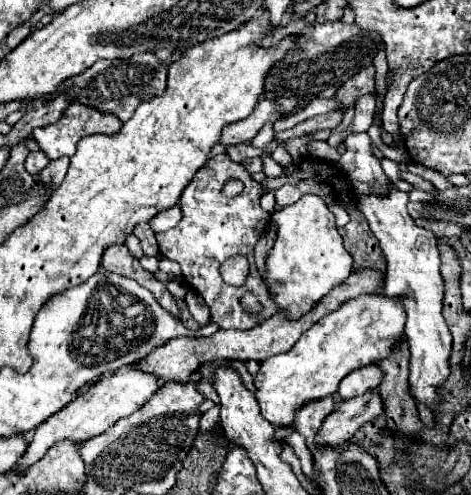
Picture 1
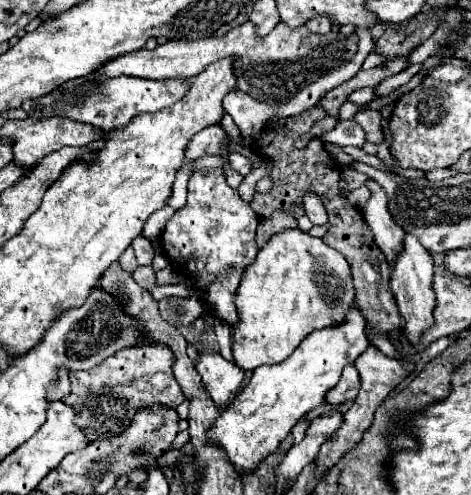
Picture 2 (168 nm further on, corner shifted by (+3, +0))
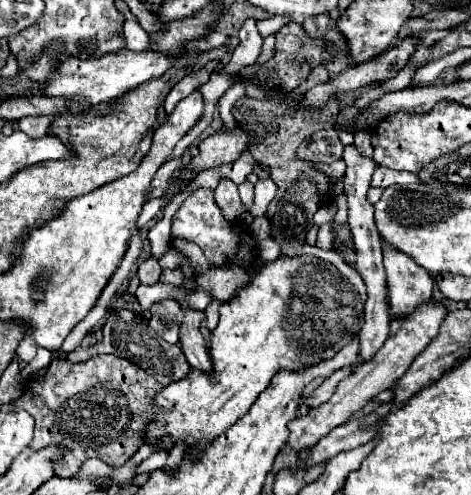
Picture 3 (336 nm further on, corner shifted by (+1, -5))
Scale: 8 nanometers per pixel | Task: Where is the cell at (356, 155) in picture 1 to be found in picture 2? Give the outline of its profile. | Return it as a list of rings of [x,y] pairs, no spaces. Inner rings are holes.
[[[368,179],[366,187],[372,191],[372,197],[362,209],[364,219],[374,233],[376,245],[392,263],[398,257],[398,253],[404,249],[404,231],[392,221],[386,205],[386,193],[380,191],[380,185],[374,185],[374,181]]]

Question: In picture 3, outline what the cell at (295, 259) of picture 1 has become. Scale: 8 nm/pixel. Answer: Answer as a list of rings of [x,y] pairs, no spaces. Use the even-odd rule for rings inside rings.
[[[282,254],[266,262],[236,298],[220,306],[220,322],[210,338],[214,372],[206,376],[192,370],[186,380],[174,382],[158,392],[154,404],[166,412],[160,412],[148,422],[144,438],[154,442],[170,434],[174,442],[184,440],[186,448],[198,446],[202,450],[206,442],[212,442],[250,410],[278,370],[302,370],[332,358],[358,336],[362,318],[364,304],[360,296],[330,262],[308,254],[294,258]],[[296,318],[300,318],[296,328],[302,332],[294,332]]]

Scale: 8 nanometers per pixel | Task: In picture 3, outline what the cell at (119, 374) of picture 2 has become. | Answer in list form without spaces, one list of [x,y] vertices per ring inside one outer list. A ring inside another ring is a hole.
[[[98,354],[78,364],[54,360],[44,378],[24,384],[24,394],[14,400],[14,406],[34,414],[36,430],[30,448],[38,450],[54,442],[68,446],[56,474],[72,476],[88,458],[100,458],[114,468],[122,466],[142,446],[142,426],[154,416],[154,394],[162,388],[134,362],[114,354]]]

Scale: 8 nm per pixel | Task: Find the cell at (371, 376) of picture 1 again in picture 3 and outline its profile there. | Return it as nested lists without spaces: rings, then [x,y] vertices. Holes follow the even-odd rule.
[[[346,366],[346,368],[342,368],[342,370],[336,370],[332,376],[328,376],[328,378],[322,382],[322,386],[320,386],[320,388],[316,388],[316,392],[314,392],[310,398],[306,398],[308,406],[316,408],[316,406],[320,406],[320,404],[328,402],[328,400],[332,398],[332,394],[334,394],[334,390],[336,390],[338,382],[340,382],[342,378],[348,378],[350,374],[352,374],[352,368],[350,368],[350,366]]]

